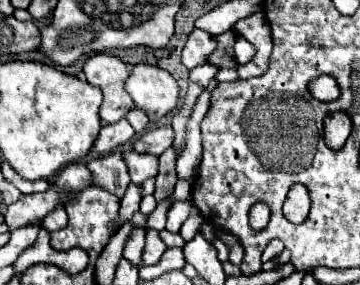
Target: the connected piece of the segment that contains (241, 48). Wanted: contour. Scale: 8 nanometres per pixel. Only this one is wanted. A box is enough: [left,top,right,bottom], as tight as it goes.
[233,37,255,65]

